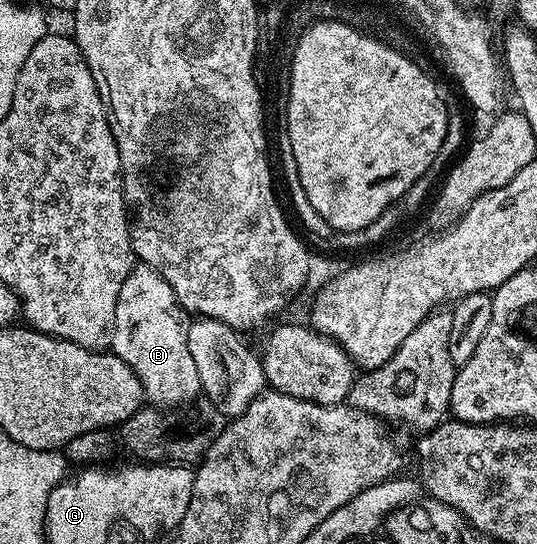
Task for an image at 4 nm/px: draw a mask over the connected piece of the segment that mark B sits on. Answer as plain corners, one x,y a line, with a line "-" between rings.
133,265
122,292
118,292
110,350
130,364
142,384
145,399
157,408
184,406
201,397
198,367
190,357
189,321
189,315
174,296
174,288
166,284
164,277
149,266

